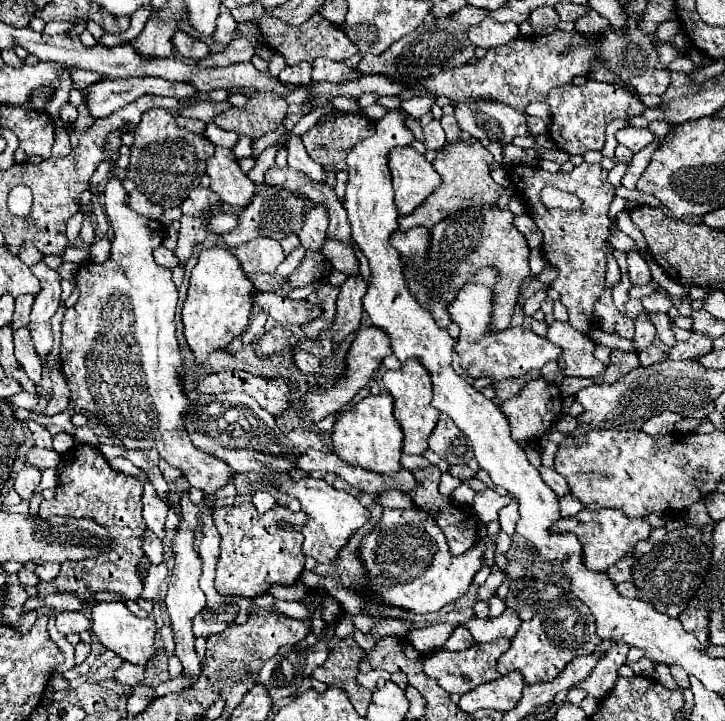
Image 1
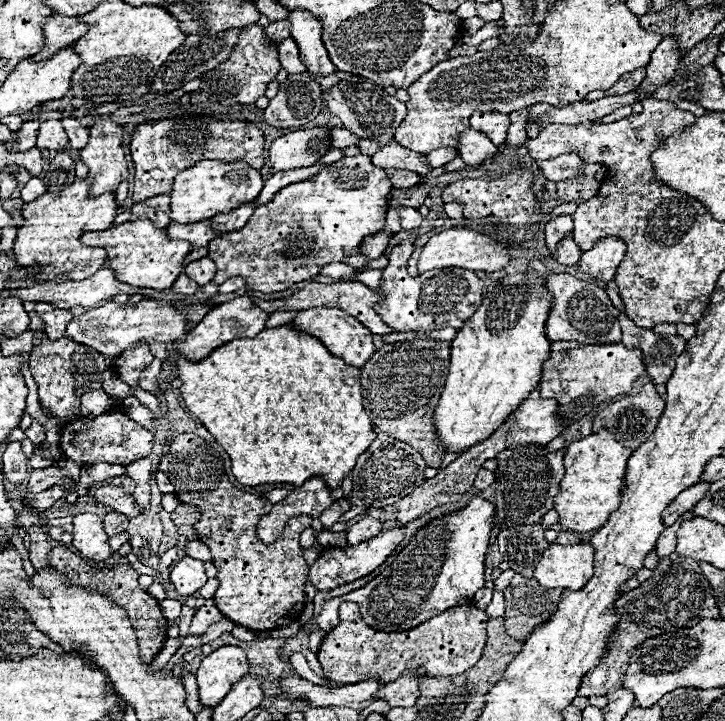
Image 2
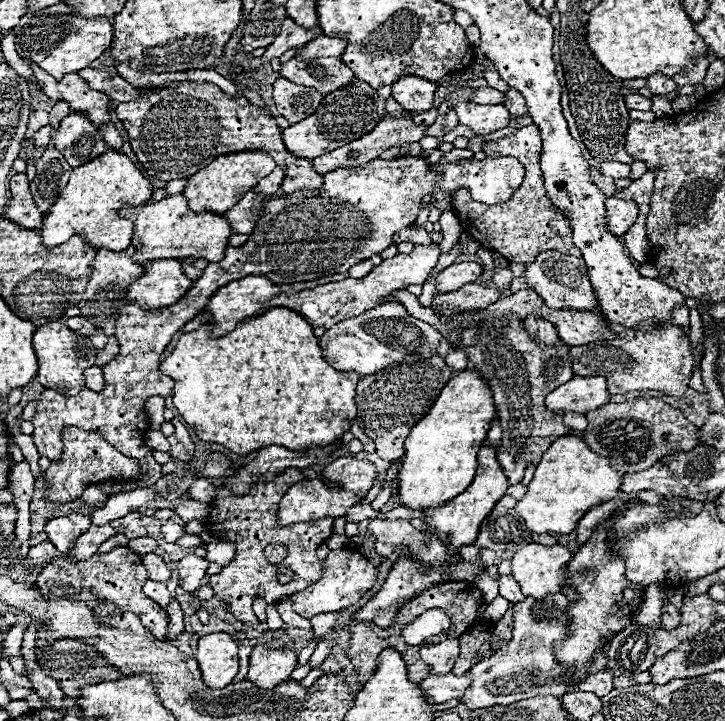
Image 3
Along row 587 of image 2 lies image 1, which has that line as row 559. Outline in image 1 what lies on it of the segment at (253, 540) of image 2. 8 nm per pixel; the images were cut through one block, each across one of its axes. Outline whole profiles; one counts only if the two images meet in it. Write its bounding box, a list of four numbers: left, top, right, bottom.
[212,502,306,598]

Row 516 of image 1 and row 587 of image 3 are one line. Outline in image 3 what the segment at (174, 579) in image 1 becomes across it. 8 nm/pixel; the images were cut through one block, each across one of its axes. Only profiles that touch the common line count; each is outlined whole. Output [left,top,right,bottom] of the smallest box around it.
[178,554,208,592]

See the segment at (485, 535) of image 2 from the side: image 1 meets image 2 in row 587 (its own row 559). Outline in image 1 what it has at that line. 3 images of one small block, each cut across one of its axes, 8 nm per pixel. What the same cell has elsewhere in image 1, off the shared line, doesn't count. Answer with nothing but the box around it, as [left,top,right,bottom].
[360,508,484,614]

